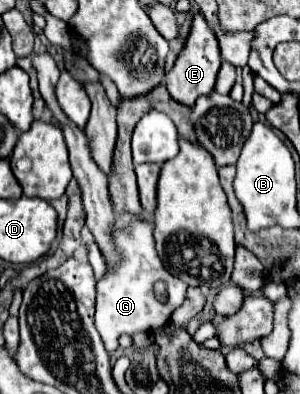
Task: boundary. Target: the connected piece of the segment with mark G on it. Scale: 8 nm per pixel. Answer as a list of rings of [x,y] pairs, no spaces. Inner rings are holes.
[[[118,215],[116,223],[114,223],[114,239],[116,245],[120,249],[122,255],[122,263],[118,269],[114,271],[106,271],[106,275],[98,281],[98,295],[96,295],[96,329],[104,341],[104,347],[108,353],[114,353],[118,349],[118,337],[122,333],[134,335],[138,331],[152,331],[154,327],[164,325],[172,311],[182,305],[182,301],[186,299],[186,289],[188,285],[184,281],[180,281],[178,277],[170,275],[162,261],[156,255],[154,249],[154,237],[152,237],[152,227],[154,223],[150,221],[142,221],[134,215]],[[134,229],[140,229],[134,231]],[[142,229],[148,229],[148,233],[142,233]],[[156,281],[164,281],[168,287],[168,297],[170,301],[164,305],[160,301],[156,301],[152,287]]]

